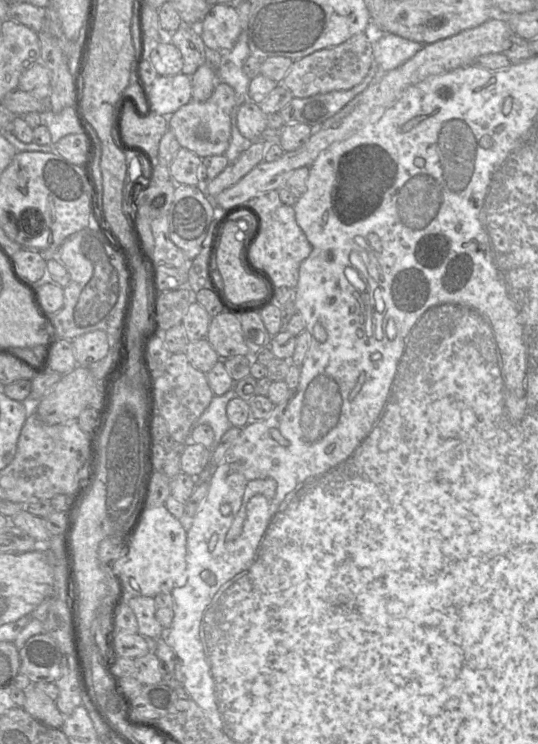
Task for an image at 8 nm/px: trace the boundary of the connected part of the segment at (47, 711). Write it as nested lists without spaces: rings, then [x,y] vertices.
[[[33,685],[24,690],[25,703],[23,709],[32,717],[51,728],[61,728],[65,721],[65,716],[56,706],[56,701],[50,699]]]

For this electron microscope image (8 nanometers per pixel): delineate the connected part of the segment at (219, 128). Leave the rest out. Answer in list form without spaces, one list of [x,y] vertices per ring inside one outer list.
[[[217,82],[212,95],[203,102],[191,100],[168,117],[168,127],[181,147],[200,158],[224,155],[231,138],[230,114],[235,105],[235,92],[224,82]]]

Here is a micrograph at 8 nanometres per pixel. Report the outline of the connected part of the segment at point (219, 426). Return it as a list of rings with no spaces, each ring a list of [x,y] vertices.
[[[234,386],[221,396],[213,395],[210,404],[197,420],[197,424],[207,424],[213,429],[212,445],[207,447],[210,448],[210,457],[224,433],[231,427],[227,418],[227,404],[235,397],[237,395]]]

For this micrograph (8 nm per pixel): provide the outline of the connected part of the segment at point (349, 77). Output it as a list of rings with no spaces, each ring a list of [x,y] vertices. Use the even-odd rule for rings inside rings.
[[[362,32],[339,45],[317,50],[294,61],[281,83],[291,91],[295,98],[349,90],[364,80],[372,64],[372,43]]]

